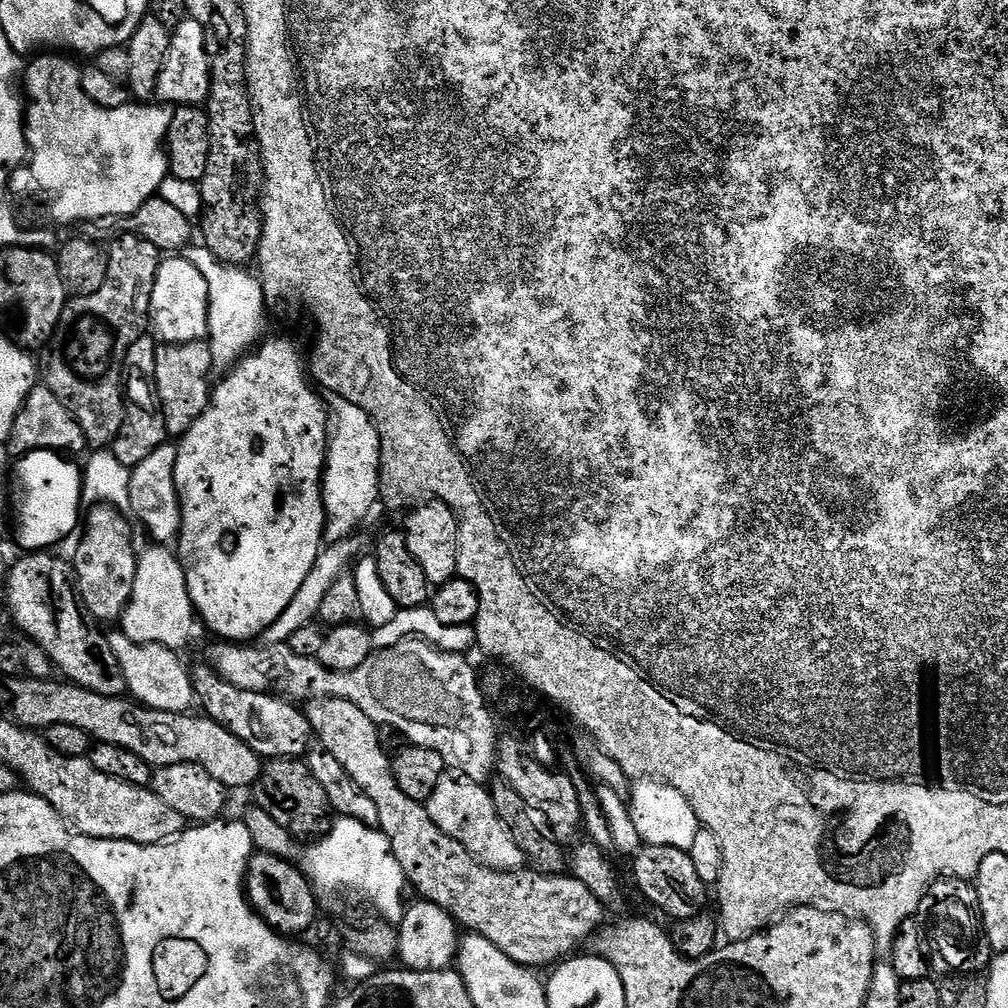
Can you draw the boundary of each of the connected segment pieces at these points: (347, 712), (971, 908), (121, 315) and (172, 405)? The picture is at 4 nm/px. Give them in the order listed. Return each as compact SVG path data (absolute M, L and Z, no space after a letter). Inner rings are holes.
M313 696L303 705L302 711L310 722L319 747L334 754L334 758L338 758L338 766L342 766L346 774L350 774L350 778L358 782L366 798L372 799L374 806L378 806L379 829L390 842L394 858L398 858L398 866L402 866L404 871L405 881L411 887L413 884L423 899L442 906L452 915L457 925L464 927L465 924L469 933L494 942L494 946L498 946L498 950L502 950L502 954L506 954L514 962L540 970L543 964L555 966L569 954L575 953L575 948L579 944L581 947L605 923L604 905L574 875L543 876L542 873L531 870L502 872L488 868L472 857L466 846L462 846L462 842L438 830L427 807L421 801L402 794L392 773L389 753L384 751L380 741L380 728L364 711L358 710L354 702L333 696Z
M950 876L936 880L924 895L918 916L923 923L931 955L937 961L940 959L956 972L972 972L968 974L983 973L991 965L994 953L984 939L978 894L967 879Z
M139 234L120 236L107 249L108 273L106 282L94 290L94 294L72 296L67 301L60 315L56 332L46 345L48 361L42 364L42 380L49 390L74 414L82 426L85 441L93 449L107 449L118 438L126 411L126 399L120 389L120 375L125 375L128 351L139 336L145 335L150 324L150 298L154 294L154 278L160 269L162 253Z
M207 339L182 342L181 344L161 343L157 347L156 361L154 362L154 387L160 391L158 404L162 409L162 415L169 430L176 430L179 424L181 424L181 429L187 430L204 413L204 409L208 407L208 397L210 395L208 375L213 375L213 372L212 351Z

